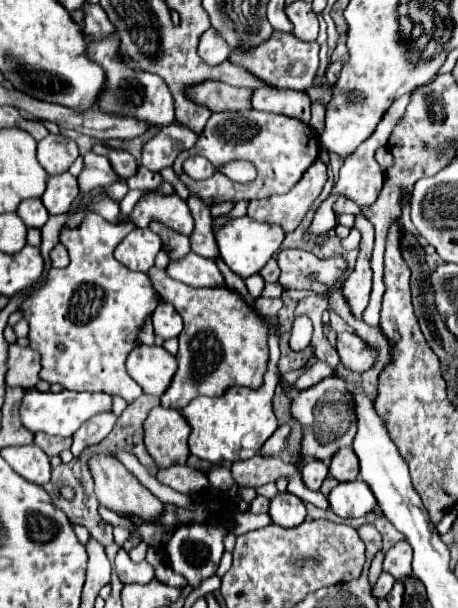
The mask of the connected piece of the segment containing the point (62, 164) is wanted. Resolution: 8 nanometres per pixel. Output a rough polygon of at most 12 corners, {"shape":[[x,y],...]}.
{"shape":[[63,135],[37,143],[47,175],[65,173],[77,159],[77,145]]}

